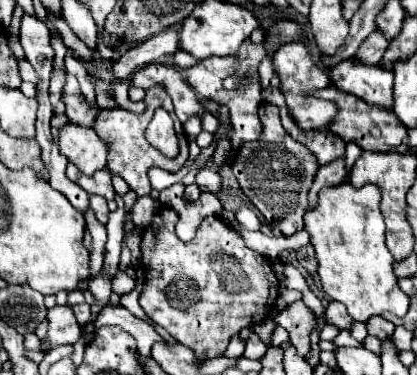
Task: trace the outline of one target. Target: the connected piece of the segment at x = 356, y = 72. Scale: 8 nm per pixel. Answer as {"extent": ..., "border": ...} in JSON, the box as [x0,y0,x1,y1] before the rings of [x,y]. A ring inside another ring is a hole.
{"extent":[327,59,393,107],"border":[[[345,59],[327,67],[331,83],[345,93],[353,93],[371,105],[393,107],[393,73],[381,65],[365,65],[357,59]]]}

